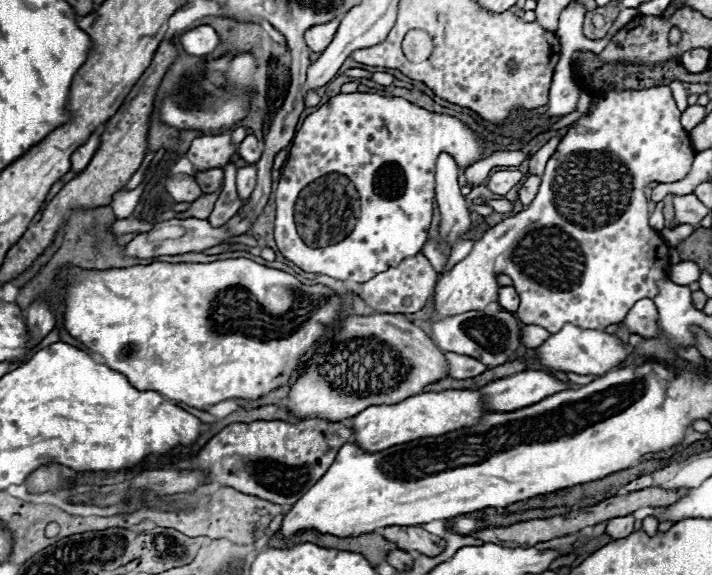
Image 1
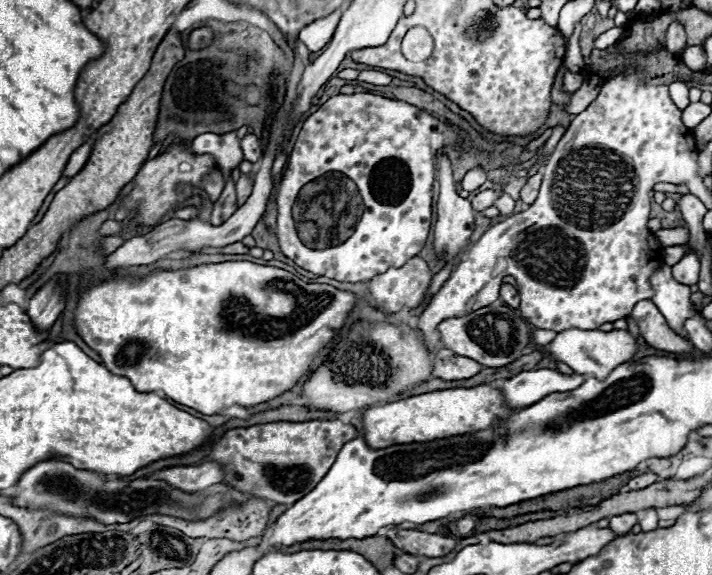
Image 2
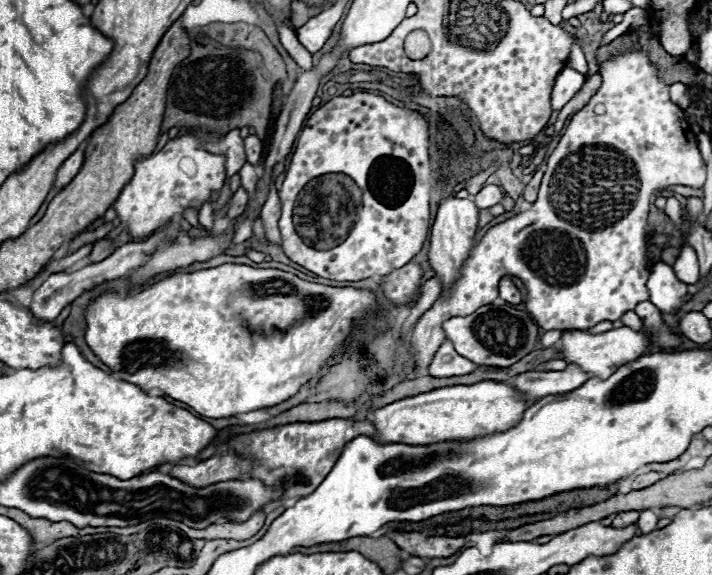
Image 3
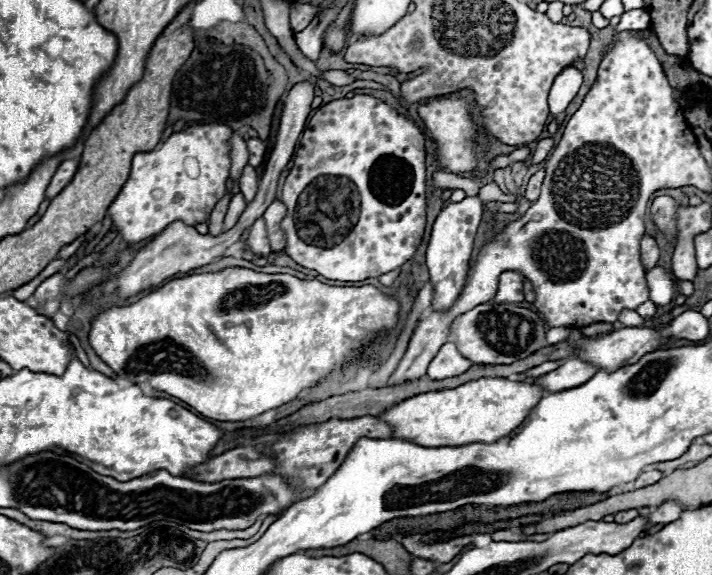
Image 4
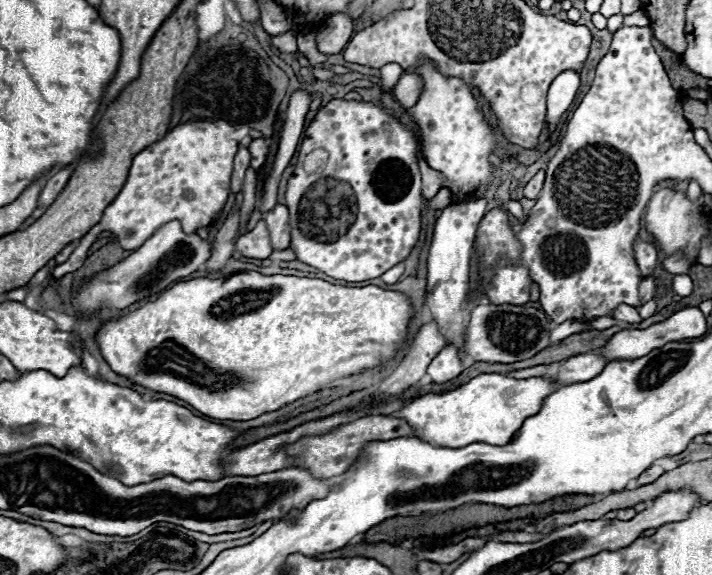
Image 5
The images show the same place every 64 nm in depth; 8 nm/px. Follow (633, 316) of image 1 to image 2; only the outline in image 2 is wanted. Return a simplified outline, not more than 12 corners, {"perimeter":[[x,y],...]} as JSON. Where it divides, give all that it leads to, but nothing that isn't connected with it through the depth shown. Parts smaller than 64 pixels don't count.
{"perimeter":[[640,300],[630,318],[650,346],[692,356],[694,346],[666,326],[650,300]]}

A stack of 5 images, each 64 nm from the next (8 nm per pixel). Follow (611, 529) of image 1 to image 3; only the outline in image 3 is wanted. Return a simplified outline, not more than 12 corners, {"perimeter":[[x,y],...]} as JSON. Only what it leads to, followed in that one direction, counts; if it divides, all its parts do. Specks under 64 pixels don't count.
{"perimeter":[[620,512],[612,526],[624,528],[638,520],[638,512]]}

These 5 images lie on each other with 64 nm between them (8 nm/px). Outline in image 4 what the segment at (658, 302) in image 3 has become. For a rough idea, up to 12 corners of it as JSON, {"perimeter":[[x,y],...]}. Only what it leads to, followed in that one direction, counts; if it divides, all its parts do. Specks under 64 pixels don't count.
{"perimeter":[[662,266],[648,270],[650,300],[668,306],[680,286]]}

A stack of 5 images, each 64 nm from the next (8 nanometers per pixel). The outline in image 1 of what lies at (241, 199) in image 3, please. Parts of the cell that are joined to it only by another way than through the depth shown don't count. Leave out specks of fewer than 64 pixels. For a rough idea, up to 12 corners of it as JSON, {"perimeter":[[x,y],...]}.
{"perimeter":[[256,166],[238,168],[238,196],[248,200],[256,186]]}

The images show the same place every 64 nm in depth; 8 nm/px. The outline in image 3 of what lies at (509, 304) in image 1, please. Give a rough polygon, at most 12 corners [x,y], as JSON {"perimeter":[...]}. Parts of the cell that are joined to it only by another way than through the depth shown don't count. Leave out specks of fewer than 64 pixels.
{"perimeter":[[508,276],[500,280],[500,298],[520,304],[522,294]]}

